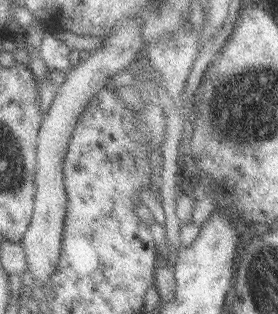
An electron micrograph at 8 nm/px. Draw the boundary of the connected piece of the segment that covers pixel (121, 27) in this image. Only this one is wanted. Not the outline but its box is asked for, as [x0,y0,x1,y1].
[18,17,144,286]

